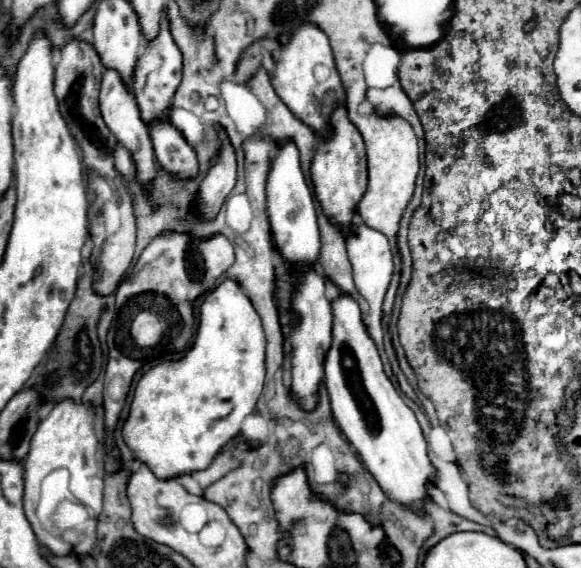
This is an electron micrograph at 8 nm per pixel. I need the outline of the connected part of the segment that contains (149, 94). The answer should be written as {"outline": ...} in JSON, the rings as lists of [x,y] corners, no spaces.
{"outline":[[[162,20],[156,40],[150,40],[146,44],[146,52],[136,64],[134,86],[132,86],[132,94],[134,94],[136,104],[140,108],[140,116],[148,126],[152,122],[168,122],[170,120],[174,92],[176,92],[180,80],[182,80],[182,54],[172,40],[168,20]]]}

